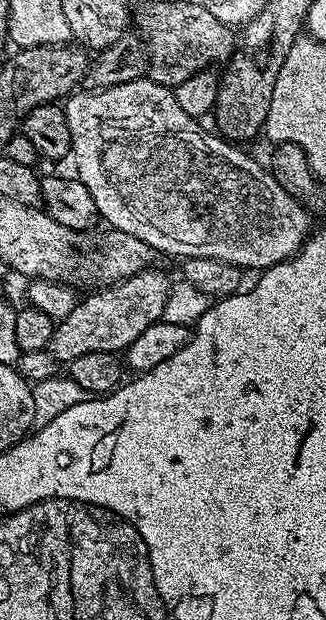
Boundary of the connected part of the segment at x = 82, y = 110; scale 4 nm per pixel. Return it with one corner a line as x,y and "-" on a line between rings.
142,78
131,82
123,82
122,85
113,85
110,88
92,90
93,92
81,92
70,95
64,101
65,117
67,126
71,130
71,161
77,167
76,179
81,181
82,186
91,194
91,198
97,207
97,215
102,221
106,220
110,229
126,232
135,238
139,238
160,255
181,256
182,259
191,257
211,257
242,269
255,268
257,272
270,268
271,265
285,261
285,232
291,227
285,224
285,220
269,220
273,212
263,206
267,203
264,199
268,192
268,181
273,176
268,167
261,164
249,164
249,156
244,152
244,147
230,142
212,131
201,133
201,128
196,119
183,110
177,101
177,93
174,89
164,88
154,80

